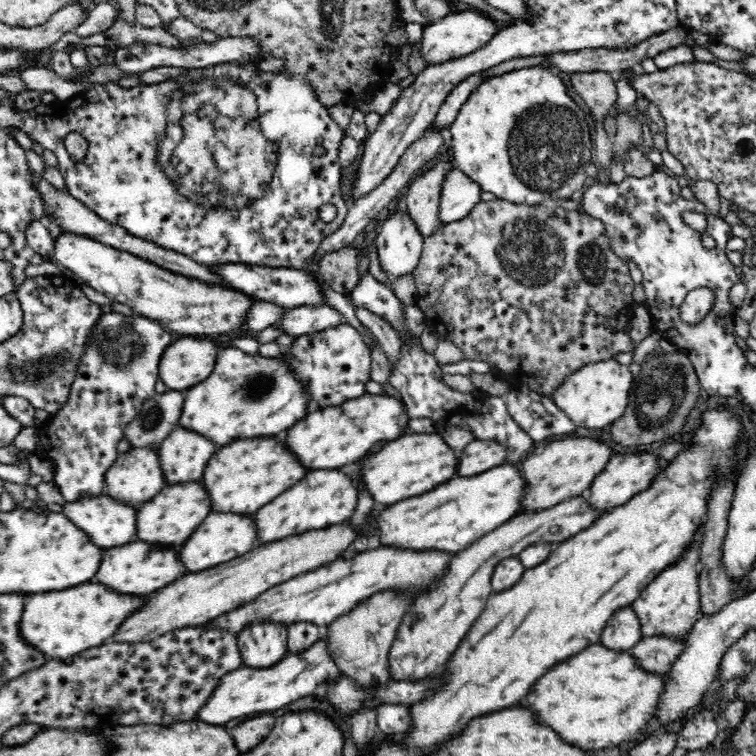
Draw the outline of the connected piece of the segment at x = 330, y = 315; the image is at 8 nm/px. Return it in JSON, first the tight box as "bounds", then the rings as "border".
{"bounds":[277,305,346,337],"border":[[[310,305],[286,309],[277,324],[285,334],[299,337],[338,326],[344,322],[346,321],[342,314],[335,308],[328,305]]]}

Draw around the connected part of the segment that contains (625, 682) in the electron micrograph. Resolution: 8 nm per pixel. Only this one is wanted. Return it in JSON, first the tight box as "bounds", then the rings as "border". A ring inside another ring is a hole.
{"bounds":[526,643,666,750],"border":[[[596,643],[568,658],[566,662],[550,668],[550,672],[546,672],[546,676],[542,676],[538,684],[534,684],[530,696],[526,696],[526,708],[530,708],[542,724],[558,732],[564,742],[576,748],[590,750],[617,747],[648,730],[647,726],[657,711],[659,696],[665,687],[665,678],[666,676],[642,671],[636,658],[629,652],[610,650]]]}

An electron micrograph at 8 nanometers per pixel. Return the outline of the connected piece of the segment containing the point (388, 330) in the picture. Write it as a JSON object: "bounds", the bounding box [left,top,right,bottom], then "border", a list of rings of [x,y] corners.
{"bounds":[356,307,400,364],"border":[[[356,307],[356,316],[360,319],[360,322],[364,326],[368,327],[376,339],[378,339],[378,345],[386,353],[389,362],[396,364],[398,358],[400,358],[400,339],[398,339],[398,333],[394,330],[393,326],[384,320],[381,316],[374,314],[368,309],[362,307]]]}

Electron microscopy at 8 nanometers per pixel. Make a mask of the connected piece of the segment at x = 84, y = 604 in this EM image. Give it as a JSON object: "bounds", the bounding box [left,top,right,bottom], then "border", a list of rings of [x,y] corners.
{"bounds":[20,584,144,661],"border":[[[80,584],[62,592],[34,594],[22,612],[20,637],[46,659],[67,661],[88,648],[104,644],[116,632],[122,620],[142,604],[144,600],[140,596],[122,596],[106,590],[102,584]]]}

